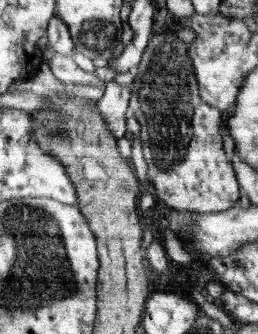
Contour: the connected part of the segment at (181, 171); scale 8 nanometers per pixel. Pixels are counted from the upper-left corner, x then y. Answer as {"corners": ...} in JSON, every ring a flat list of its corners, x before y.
{"corners":[[165,26,161,35,152,35,150,38,148,49,133,71,135,77,129,99,129,112,135,115,141,127,140,139,143,158,148,165,150,190,155,198,161,199,173,210,195,213,227,211,238,205,241,191,235,179,236,173,233,173,233,167,227,163,227,155,223,151,221,110,207,105,202,95,199,95,198,78,195,77,188,45,181,43,170,29,173,27]]}

